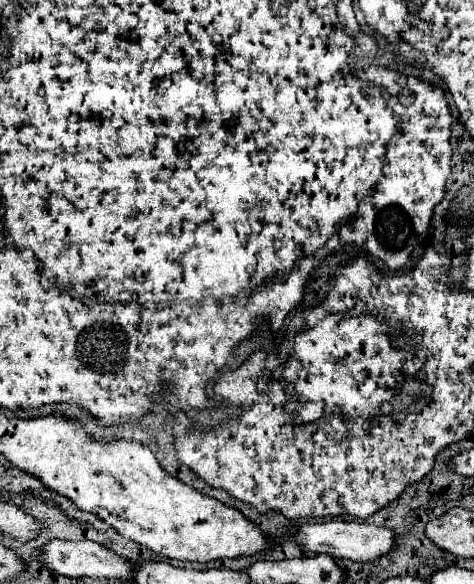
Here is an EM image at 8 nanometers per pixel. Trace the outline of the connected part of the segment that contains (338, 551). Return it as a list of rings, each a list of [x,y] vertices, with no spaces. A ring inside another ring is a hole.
[[[328,521],[322,525],[302,525],[302,527],[294,529],[294,537],[308,551],[326,553],[334,559],[352,559],[352,561],[364,561],[364,563],[384,557],[394,547],[394,531],[392,529],[358,523],[358,521],[350,521],[350,523],[348,521]]]

